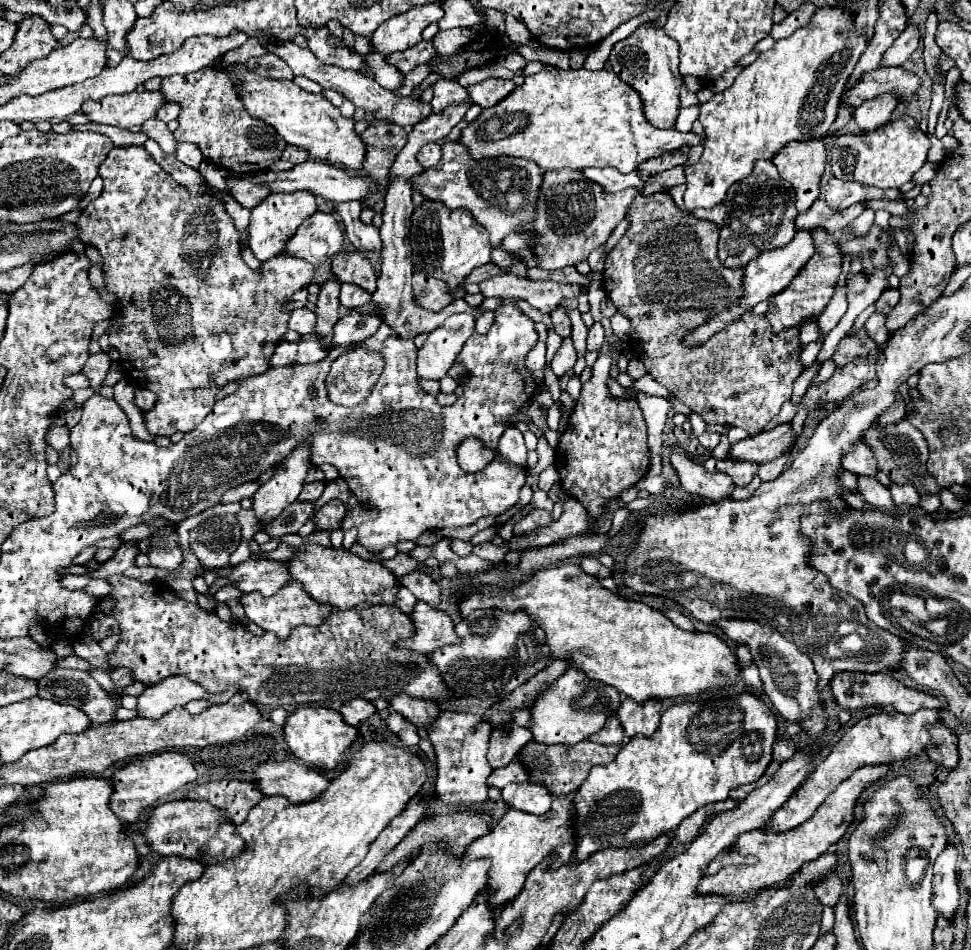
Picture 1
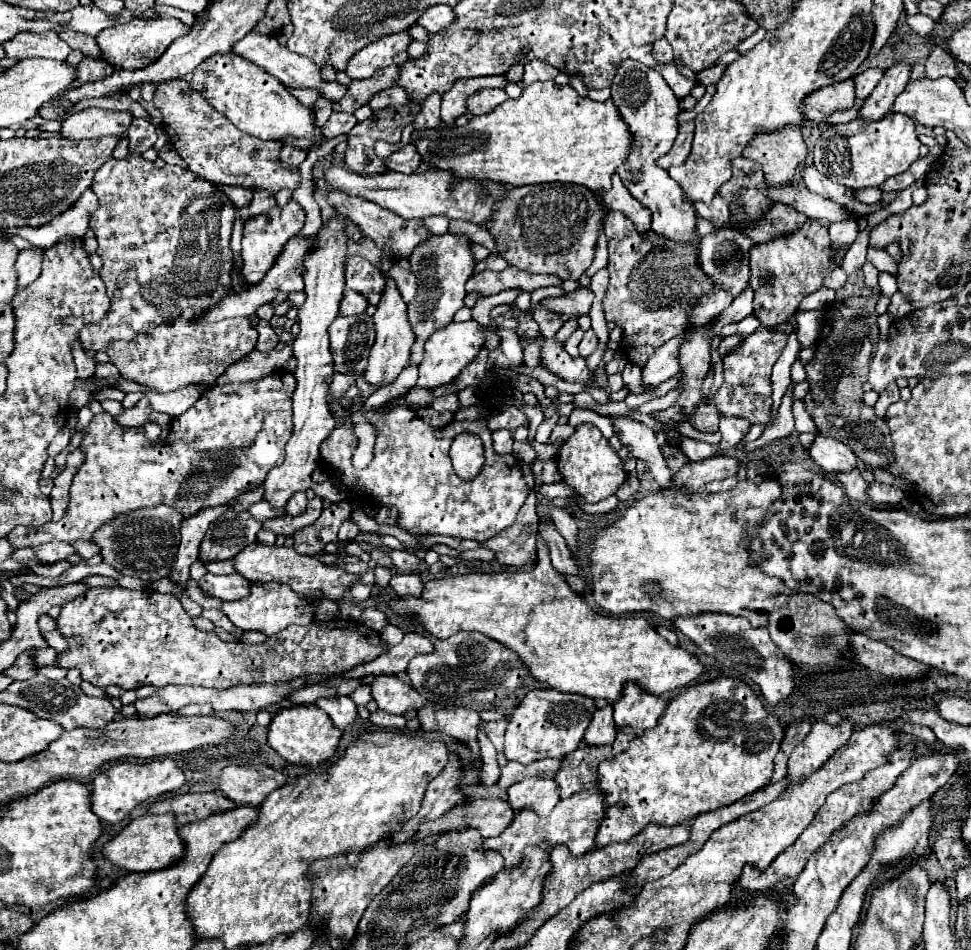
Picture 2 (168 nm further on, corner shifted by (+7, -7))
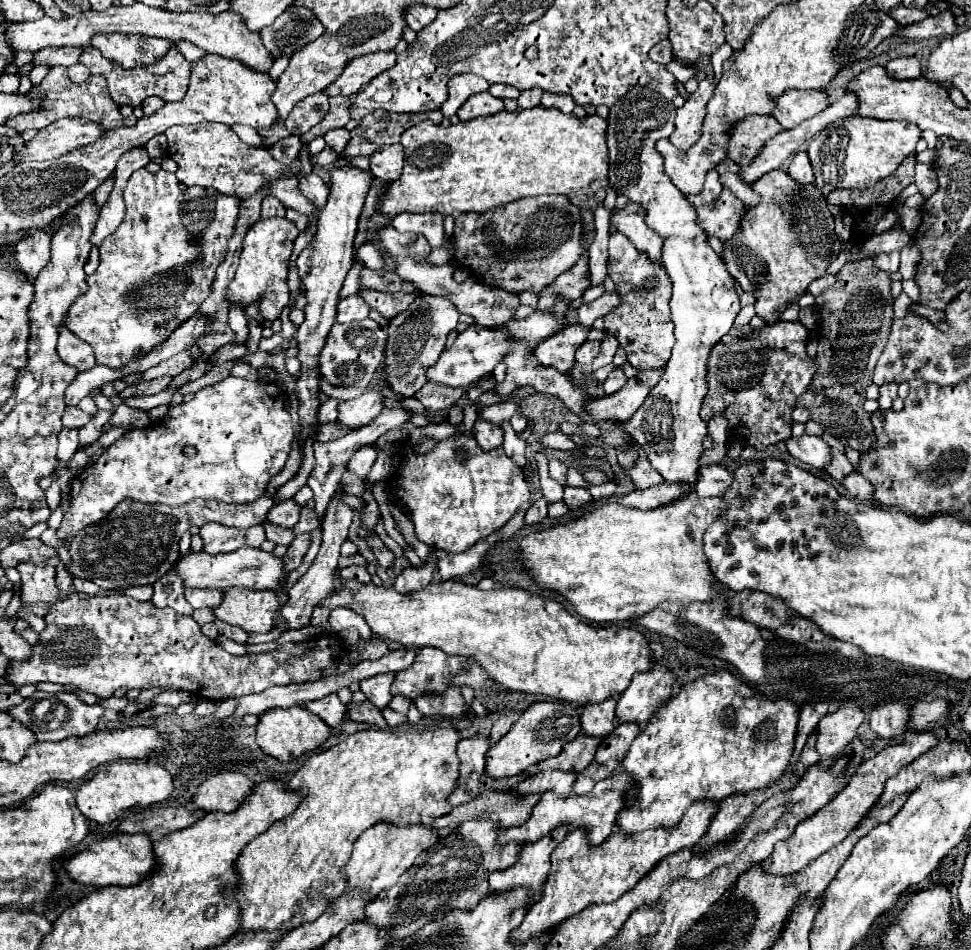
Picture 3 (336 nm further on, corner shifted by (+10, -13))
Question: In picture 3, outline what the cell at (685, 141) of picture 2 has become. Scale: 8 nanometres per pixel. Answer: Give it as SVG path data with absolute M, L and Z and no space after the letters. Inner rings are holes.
M705 77L703 81L699 81L699 89L687 99L687 103L681 109L677 109L677 119L675 119L677 129L673 131L669 141L679 149L683 151L689 149L701 137L705 107L713 97L713 89L715 89L713 79Z

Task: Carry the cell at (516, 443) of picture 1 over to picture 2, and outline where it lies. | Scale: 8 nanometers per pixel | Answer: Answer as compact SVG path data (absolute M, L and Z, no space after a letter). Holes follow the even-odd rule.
M498 429L492 433L492 441L494 441L494 451L498 455L512 455L512 435L506 429Z

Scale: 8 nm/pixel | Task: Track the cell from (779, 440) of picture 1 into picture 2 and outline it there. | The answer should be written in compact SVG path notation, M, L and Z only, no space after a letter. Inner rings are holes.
M714 455L702 461L686 463L674 475L674 483L678 487L688 487L690 491L696 491L708 481L728 479L728 477L738 475L738 469L740 469L740 459L728 457L728 455Z

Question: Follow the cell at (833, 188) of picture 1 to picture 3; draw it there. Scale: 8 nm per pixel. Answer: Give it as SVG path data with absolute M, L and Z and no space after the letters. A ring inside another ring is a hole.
M805 151L795 153L795 157L791 159L791 165L789 165L789 175L803 185L813 183L813 169L811 169L811 163L809 163L809 157Z

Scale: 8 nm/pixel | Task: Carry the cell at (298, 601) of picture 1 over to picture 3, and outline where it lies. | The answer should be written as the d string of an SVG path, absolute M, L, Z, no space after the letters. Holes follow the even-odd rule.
M227 589L223 591L221 605L213 607L213 613L217 619L239 625L247 633L269 633L277 623L277 609L281 603L283 597L273 591Z

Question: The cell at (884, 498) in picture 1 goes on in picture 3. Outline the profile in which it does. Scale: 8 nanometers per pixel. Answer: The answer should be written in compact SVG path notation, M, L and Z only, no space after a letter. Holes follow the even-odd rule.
M831 451L831 459L829 465L825 465L825 471L833 481L841 483L849 473L853 473L853 465L841 451Z

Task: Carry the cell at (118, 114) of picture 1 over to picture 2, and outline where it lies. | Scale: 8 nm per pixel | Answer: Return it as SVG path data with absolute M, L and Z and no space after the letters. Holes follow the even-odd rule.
M88 107L80 113L70 115L62 121L62 137L66 139L100 139L100 137L122 137L130 123L132 123L130 111L108 111L98 107Z

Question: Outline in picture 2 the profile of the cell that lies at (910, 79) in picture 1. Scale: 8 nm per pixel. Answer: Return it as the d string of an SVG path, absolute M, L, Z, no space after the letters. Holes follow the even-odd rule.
M852 79L822 87L818 91L814 91L812 95L806 97L804 105L804 113L810 121L824 121L828 115L836 113L836 111L844 111L848 107L852 107L856 97L856 87L852 87Z

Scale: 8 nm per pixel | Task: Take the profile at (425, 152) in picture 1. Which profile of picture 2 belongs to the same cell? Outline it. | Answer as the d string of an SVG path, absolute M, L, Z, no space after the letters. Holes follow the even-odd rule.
M408 143L406 147L402 147L400 151L392 153L388 159L386 159L386 165L388 169L392 171L400 171L400 173L414 173L418 171L418 167L422 165L422 159L420 159L420 153L416 151L416 147L412 147L412 143Z

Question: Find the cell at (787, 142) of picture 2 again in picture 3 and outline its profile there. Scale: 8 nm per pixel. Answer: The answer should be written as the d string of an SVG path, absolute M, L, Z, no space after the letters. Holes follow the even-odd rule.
M769 115L769 117L745 117L745 121L733 125L727 157L733 159L737 165L745 167L753 161L759 149L783 127Z

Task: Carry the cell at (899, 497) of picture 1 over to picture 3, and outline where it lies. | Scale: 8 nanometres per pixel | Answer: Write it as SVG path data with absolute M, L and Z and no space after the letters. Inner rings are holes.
M857 471L849 473L849 477L845 477L845 481L841 481L841 485L845 487L847 495L851 495L853 499L873 501L873 485L863 475L859 475Z

